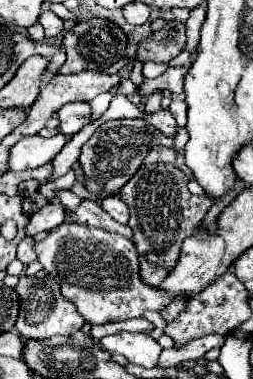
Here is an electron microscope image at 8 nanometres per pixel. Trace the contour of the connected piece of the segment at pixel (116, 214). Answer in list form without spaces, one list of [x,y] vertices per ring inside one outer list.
[[[118,195],[104,199],[104,201],[102,201],[102,207],[104,207],[104,211],[108,211],[108,213],[110,213],[118,223],[122,223],[122,225],[126,225],[126,223],[130,221],[130,209],[128,209],[126,203],[120,201]]]

